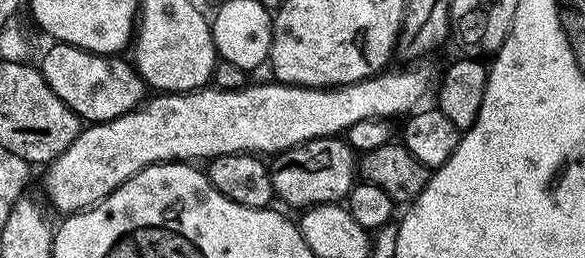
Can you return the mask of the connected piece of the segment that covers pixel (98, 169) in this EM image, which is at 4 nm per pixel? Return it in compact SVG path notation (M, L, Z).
M416 62L411 66L404 66L408 68L398 69L397 72L385 70L367 80L341 84L338 88L303 88L297 84L271 82L272 84L249 83L242 88L205 86L195 88L192 92L153 95L153 100L152 97L145 99L132 112L101 124L89 123L81 127L78 138L74 138L74 142L70 142L70 146L66 146L66 150L47 165L45 172L48 173L44 176L44 188L48 191L47 203L52 203L60 214L85 212L106 199L111 192L118 190L118 186L134 178L134 174L152 164L200 162L196 160L204 162L211 157L231 152L275 154L314 138L340 136L350 126L363 120L382 120L400 115L403 117L419 105L416 103L427 94L428 87L430 92L437 79L438 72L424 63L428 62Z

